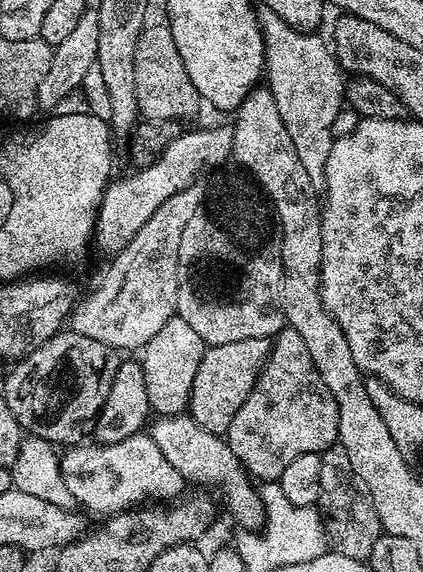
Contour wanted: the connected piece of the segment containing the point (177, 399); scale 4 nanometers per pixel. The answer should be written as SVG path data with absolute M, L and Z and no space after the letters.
M179 315L170 318L166 327L162 327L162 331L158 331L158 335L144 345L139 363L146 375L146 395L153 414L175 417L187 410L194 375L198 375L198 363L202 363L205 348L203 339L195 333L194 327L190 327L190 323Z

